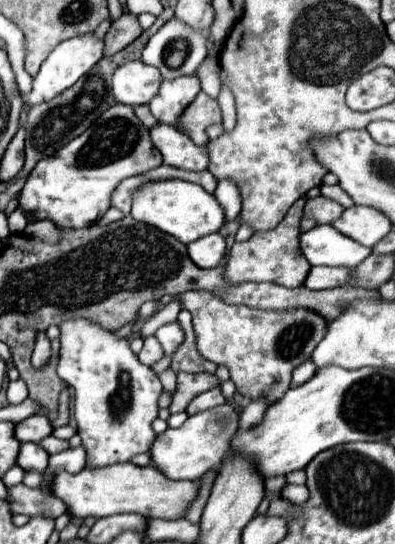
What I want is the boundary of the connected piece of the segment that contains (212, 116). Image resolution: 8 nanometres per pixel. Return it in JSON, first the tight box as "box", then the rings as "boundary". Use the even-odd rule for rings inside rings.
{"box":[181,93,221,145],"boundary":[[[199,93],[195,97],[195,101],[185,109],[185,113],[181,115],[181,127],[189,133],[191,141],[195,145],[203,145],[209,141],[207,137],[207,127],[209,125],[215,125],[215,123],[221,123],[221,109],[219,109],[219,103],[217,99],[209,97],[207,93]]]}

